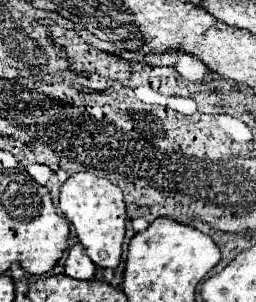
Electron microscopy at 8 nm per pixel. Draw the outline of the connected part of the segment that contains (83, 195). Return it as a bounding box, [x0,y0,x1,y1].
[59,173,127,269]

